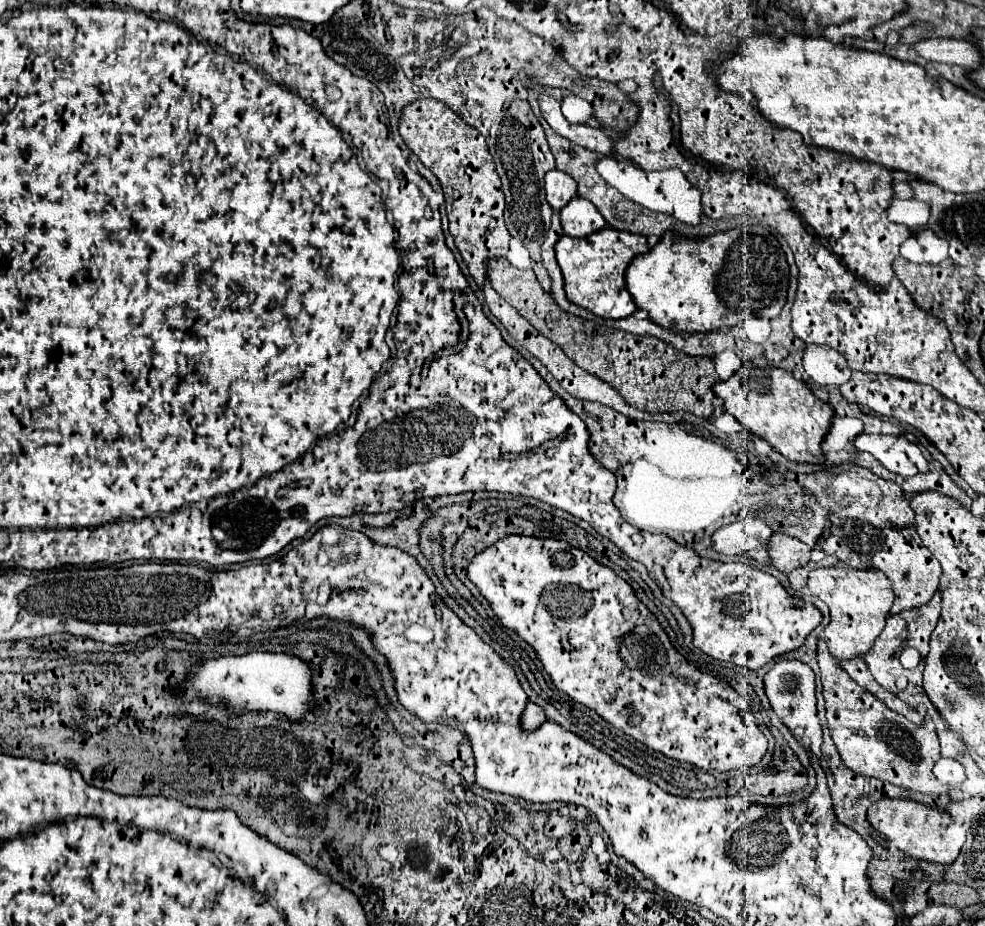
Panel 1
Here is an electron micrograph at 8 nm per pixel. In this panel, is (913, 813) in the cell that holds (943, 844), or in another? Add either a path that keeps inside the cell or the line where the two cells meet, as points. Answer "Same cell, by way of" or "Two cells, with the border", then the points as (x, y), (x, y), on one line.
Same cell, by way of (941, 846)

